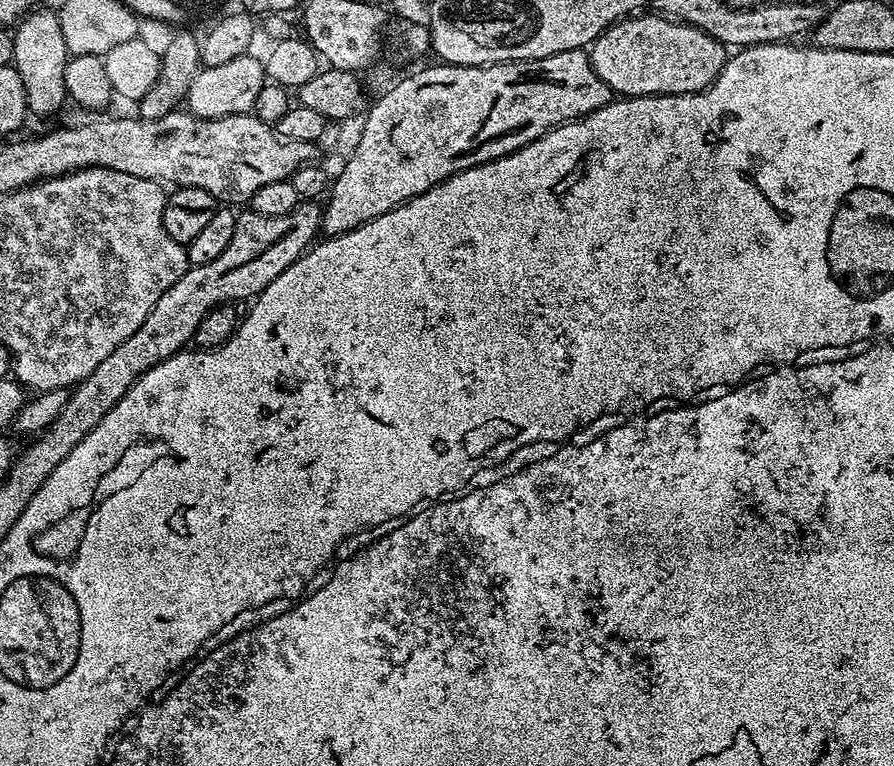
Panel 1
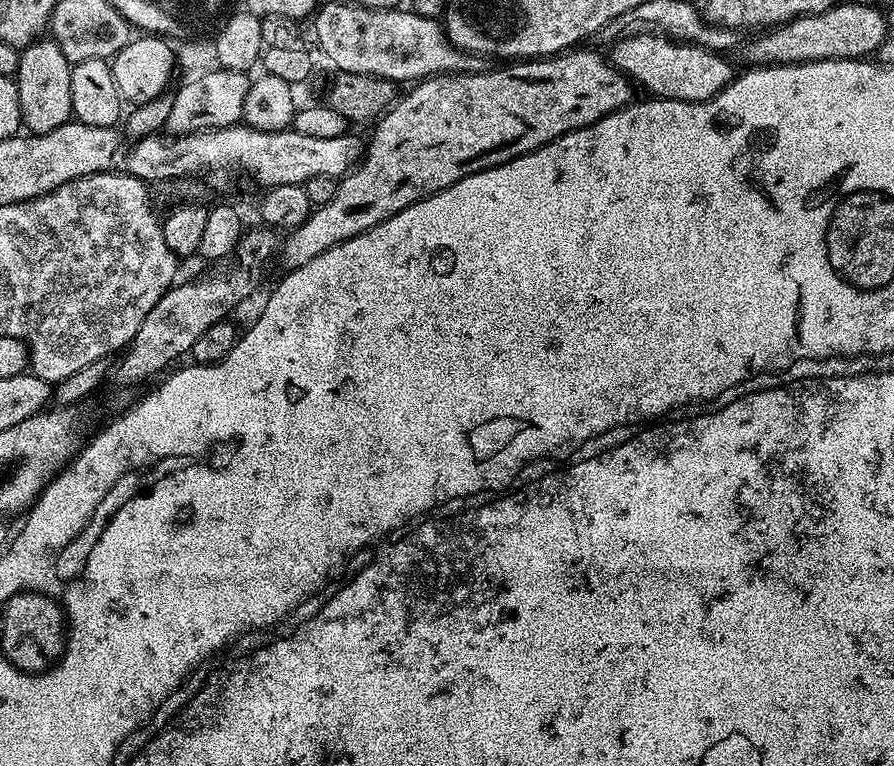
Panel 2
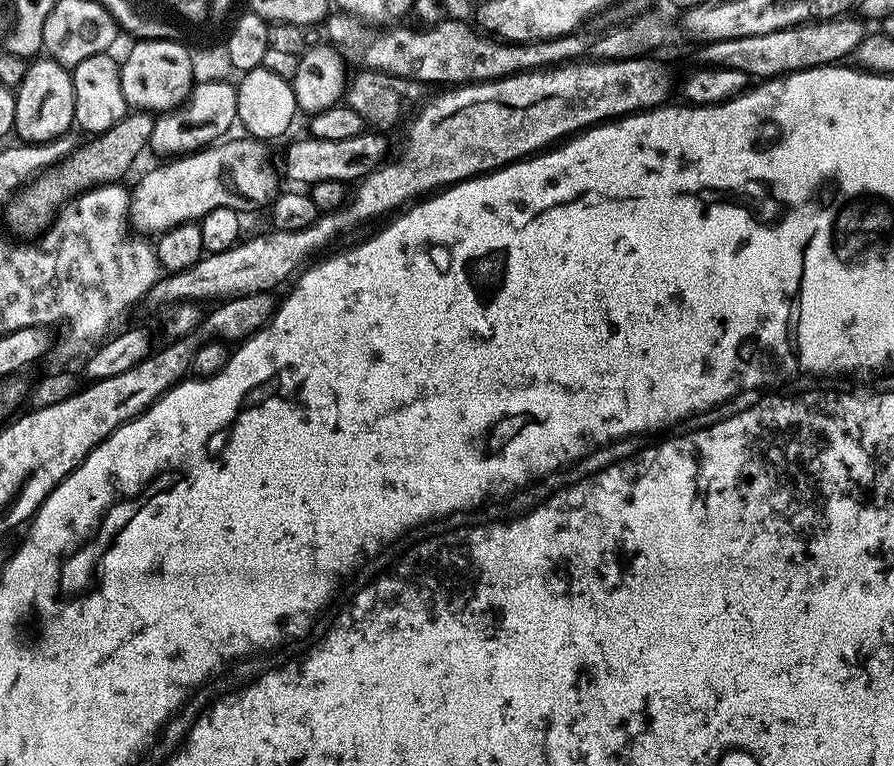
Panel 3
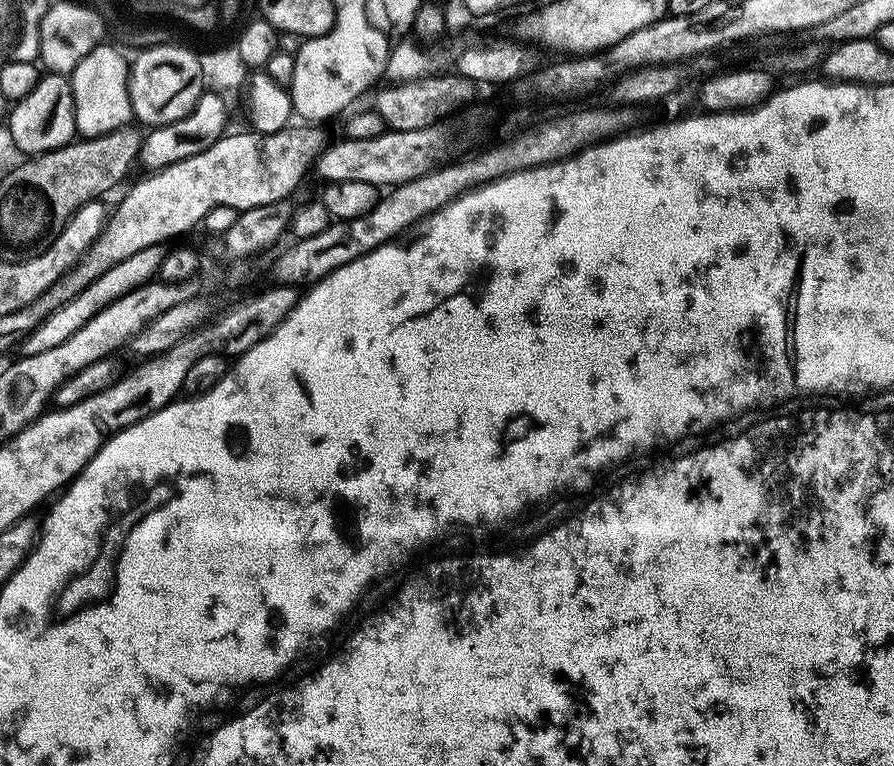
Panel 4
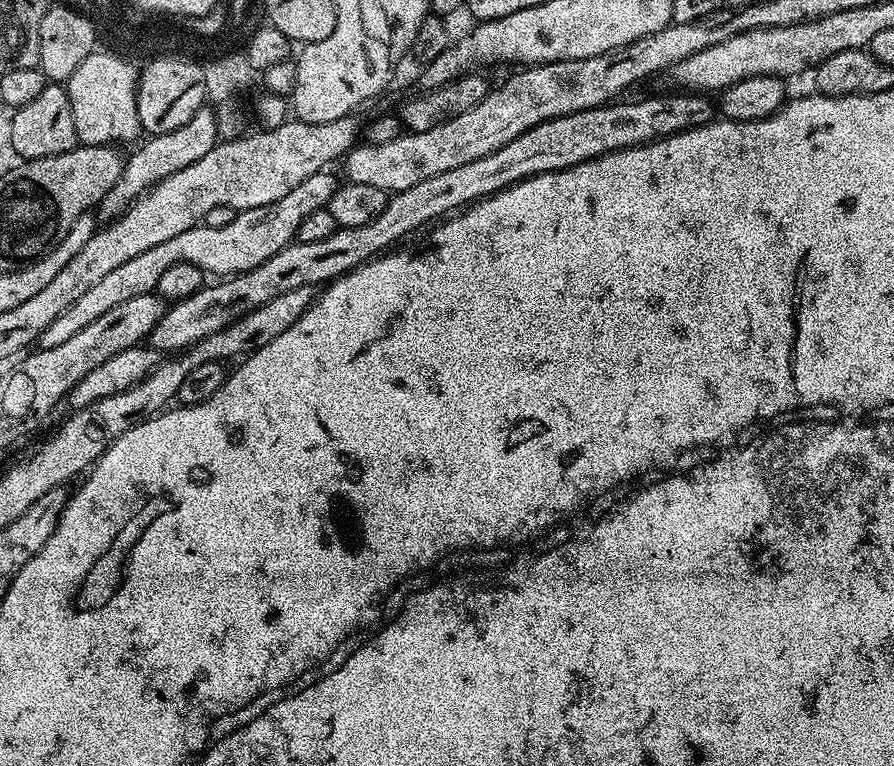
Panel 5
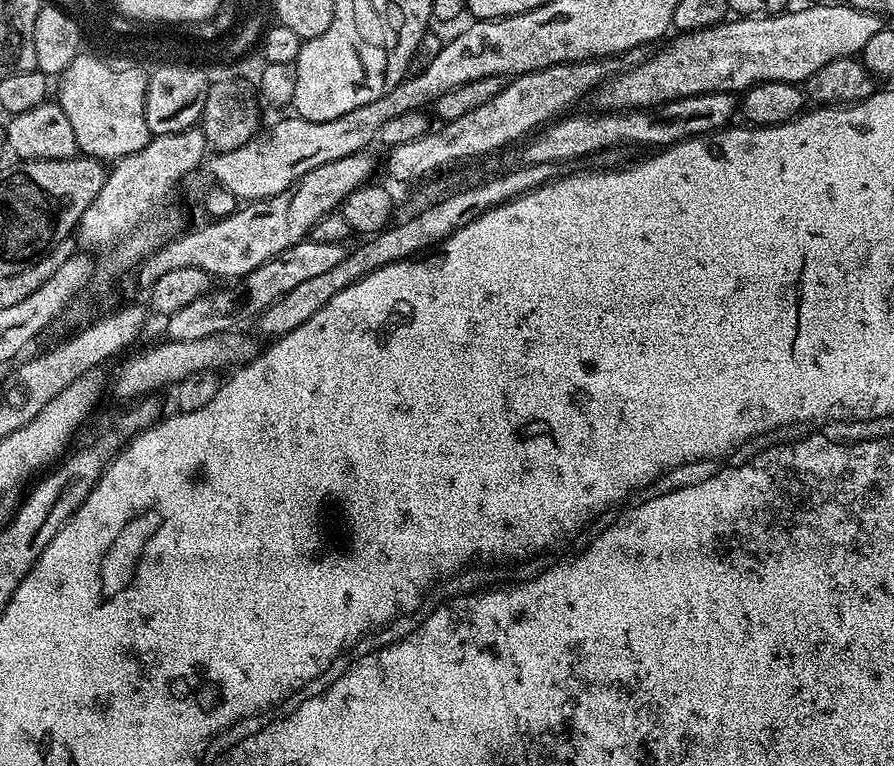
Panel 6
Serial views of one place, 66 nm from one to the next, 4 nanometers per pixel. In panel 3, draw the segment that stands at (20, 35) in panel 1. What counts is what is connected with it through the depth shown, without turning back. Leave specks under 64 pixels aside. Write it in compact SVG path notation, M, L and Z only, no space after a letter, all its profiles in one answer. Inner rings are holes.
M36 58L28 64L20 87L15 89L14 132L25 144L45 144L65 135L76 122L72 73L57 60Z

